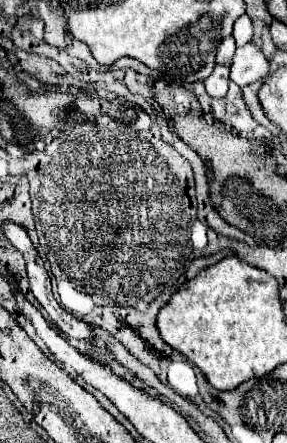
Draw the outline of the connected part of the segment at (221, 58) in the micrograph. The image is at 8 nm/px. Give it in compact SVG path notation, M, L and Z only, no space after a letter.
M225 37L225 41L219 45L219 51L217 51L217 63L231 65L233 53L235 53L235 41L233 41L233 37Z

